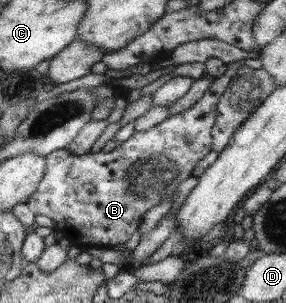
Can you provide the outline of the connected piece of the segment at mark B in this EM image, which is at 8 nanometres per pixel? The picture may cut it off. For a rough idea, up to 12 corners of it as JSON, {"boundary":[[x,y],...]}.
{"boundary":[[231,63],[191,109],[110,152],[46,156],[26,203],[112,248],[212,151]]}

